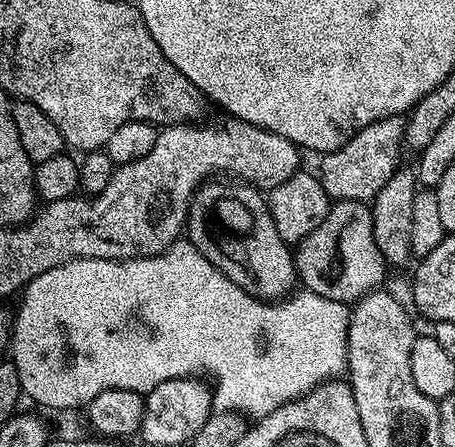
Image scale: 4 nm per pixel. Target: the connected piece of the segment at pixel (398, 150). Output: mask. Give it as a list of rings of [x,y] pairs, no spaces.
[[[401,116],[385,117],[368,127],[364,127],[344,147],[325,154],[321,158],[322,166],[316,169],[316,176],[321,181],[326,194],[334,201],[373,202],[374,196],[392,179],[400,167],[398,161],[404,154],[406,123]]]

